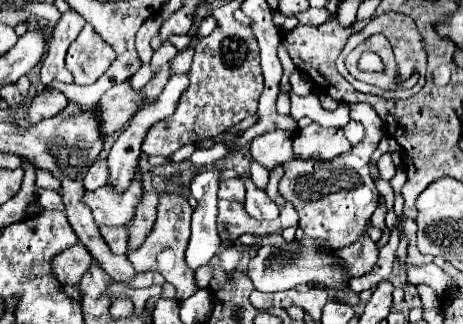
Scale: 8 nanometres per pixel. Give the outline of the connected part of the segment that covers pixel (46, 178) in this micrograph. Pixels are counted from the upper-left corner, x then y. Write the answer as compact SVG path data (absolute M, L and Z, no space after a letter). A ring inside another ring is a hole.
M36 170L36 186L38 188L50 188L50 190L60 190L60 181L54 178L52 174L44 172L44 170Z

